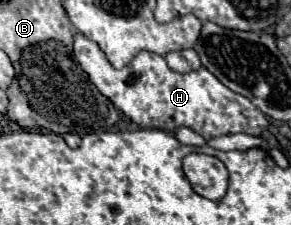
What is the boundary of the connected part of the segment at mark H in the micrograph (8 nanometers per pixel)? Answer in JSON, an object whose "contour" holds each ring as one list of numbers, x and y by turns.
{"contour":[[79,32,73,34,73,54,81,68,89,74,89,80,99,88,99,92,111,98,111,102,141,128,173,132,179,126,187,126,209,140,213,136,239,132,259,136,269,124,265,114,251,100,229,90,203,66,199,70,179,74,167,66,163,56,141,52,127,66,115,70,101,48]]}

